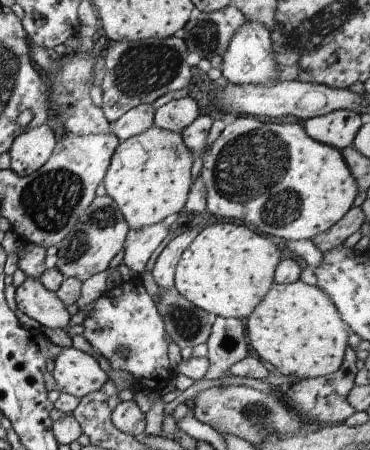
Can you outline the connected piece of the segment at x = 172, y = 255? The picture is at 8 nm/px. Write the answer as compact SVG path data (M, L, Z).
M188 228L185 232L180 232L167 246L160 252L154 264L152 274L158 286L170 288L174 285L175 268L188 245L200 234L198 228Z

